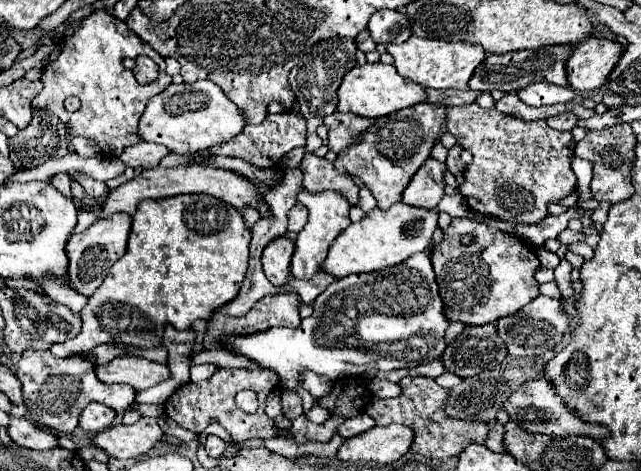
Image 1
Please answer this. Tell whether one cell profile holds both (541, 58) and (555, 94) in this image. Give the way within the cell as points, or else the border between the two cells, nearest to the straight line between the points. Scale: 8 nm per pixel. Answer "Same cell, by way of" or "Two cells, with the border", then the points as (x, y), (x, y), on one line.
Two cells, with the border (515, 96), (522, 89), (528, 87), (528, 85), (538, 81), (544, 80), (545, 82), (562, 87), (569, 85)

